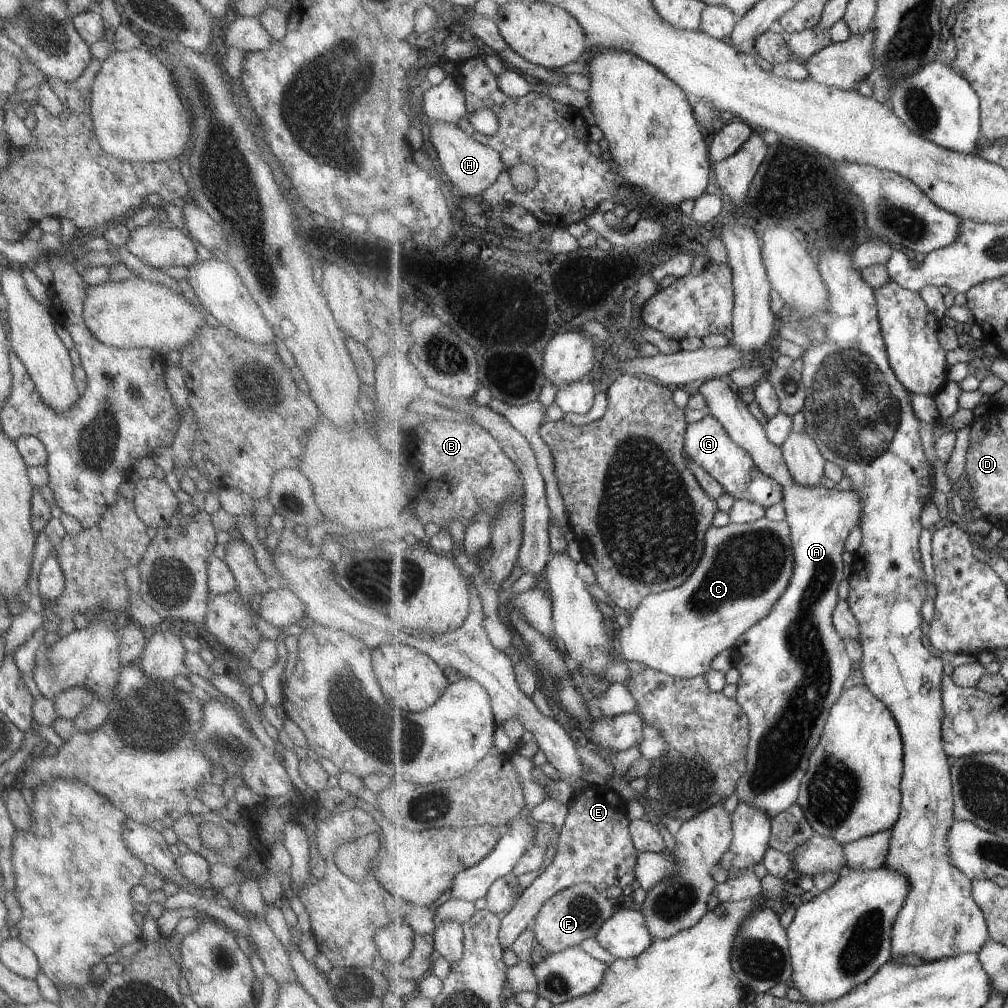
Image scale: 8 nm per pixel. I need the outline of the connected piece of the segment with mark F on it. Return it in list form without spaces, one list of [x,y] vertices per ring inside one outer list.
[[[581,883],[552,896],[538,912],[533,922],[536,941],[551,953],[560,953],[568,948],[577,948],[587,939],[595,939],[600,928],[616,912],[620,902],[614,901],[595,885]]]

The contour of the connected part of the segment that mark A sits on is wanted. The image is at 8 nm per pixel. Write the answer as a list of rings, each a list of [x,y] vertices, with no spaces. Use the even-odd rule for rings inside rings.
[[[719,378],[705,381],[698,388],[698,392],[705,397],[709,414],[721,421],[733,442],[748,450],[756,465],[781,483],[784,490],[785,520],[790,524],[792,532],[796,563],[789,588],[776,602],[771,614],[742,634],[739,642],[730,651],[734,657],[734,666],[741,674],[737,682],[738,693],[735,700],[740,703],[750,720],[748,769],[738,781],[737,798],[764,810],[764,813],[774,819],[798,802],[801,783],[808,772],[812,752],[820,744],[831,709],[847,686],[857,677],[858,669],[849,656],[845,639],[836,630],[833,617],[840,601],[837,594],[839,582],[843,582],[848,575],[848,567],[843,562],[845,542],[851,530],[861,526],[864,502],[859,491],[853,488],[841,491],[823,485],[809,486],[798,483],[789,470],[788,462],[785,462],[782,447],[774,445],[768,439],[764,425],[749,412],[743,395],[733,390],[727,382]]]

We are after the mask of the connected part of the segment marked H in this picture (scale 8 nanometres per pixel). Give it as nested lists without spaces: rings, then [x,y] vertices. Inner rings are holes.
[[[441,121],[421,122],[422,138],[433,145],[437,152],[441,170],[448,176],[453,184],[455,192],[471,202],[470,196],[482,196],[492,187],[501,173],[505,170],[500,152],[494,148],[484,145],[481,141],[475,140],[467,134],[462,127],[442,123]]]

